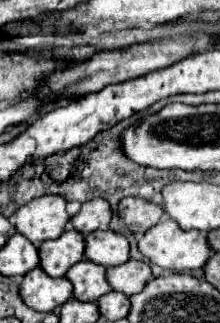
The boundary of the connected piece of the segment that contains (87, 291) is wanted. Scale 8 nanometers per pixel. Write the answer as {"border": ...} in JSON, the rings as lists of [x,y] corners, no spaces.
{"border":[[[88,259],[76,263],[66,273],[66,277],[74,285],[74,297],[80,301],[96,301],[112,291],[106,279],[106,267],[98,263],[90,263]]]}

